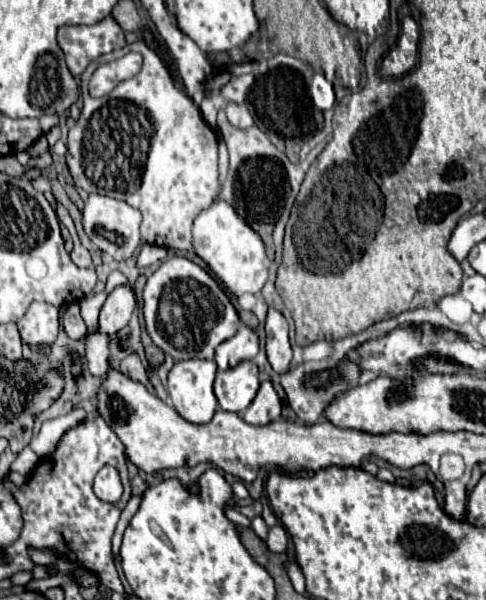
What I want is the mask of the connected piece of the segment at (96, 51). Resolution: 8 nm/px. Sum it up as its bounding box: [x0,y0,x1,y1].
[58,16,126,78]

